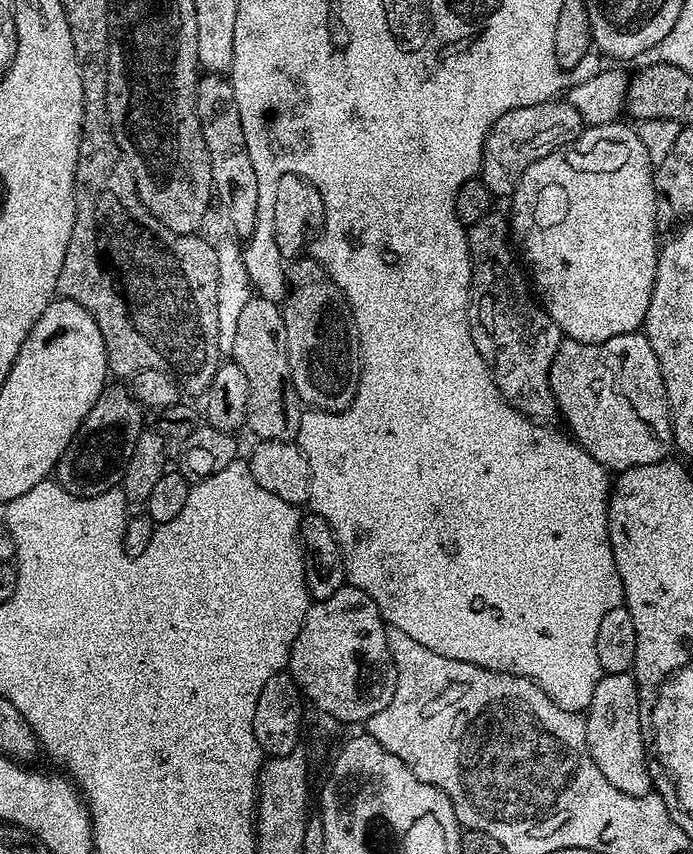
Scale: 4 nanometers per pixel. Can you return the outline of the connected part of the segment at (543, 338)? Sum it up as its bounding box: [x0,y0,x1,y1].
[467,210,562,422]

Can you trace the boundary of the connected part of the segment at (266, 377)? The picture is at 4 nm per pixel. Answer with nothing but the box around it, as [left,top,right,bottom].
[230,296,289,442]

